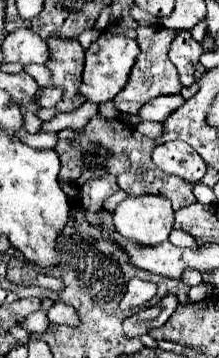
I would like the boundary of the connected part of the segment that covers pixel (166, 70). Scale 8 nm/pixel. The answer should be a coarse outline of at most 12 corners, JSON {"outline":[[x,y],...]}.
{"outline":[[138,28],[140,56],[114,98],[124,114],[178,94],[174,30]]}

